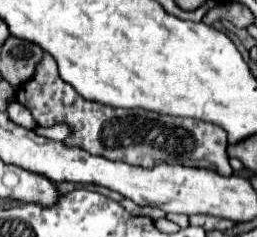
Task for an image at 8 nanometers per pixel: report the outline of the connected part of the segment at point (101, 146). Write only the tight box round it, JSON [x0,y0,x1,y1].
[16,54,234,176]

